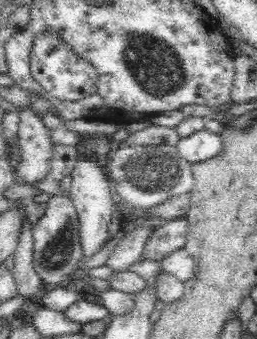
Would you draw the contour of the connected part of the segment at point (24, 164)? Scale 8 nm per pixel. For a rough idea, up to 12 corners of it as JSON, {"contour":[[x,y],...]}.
{"contour":[[19,109],[16,175],[35,186],[47,175],[50,130]]}

